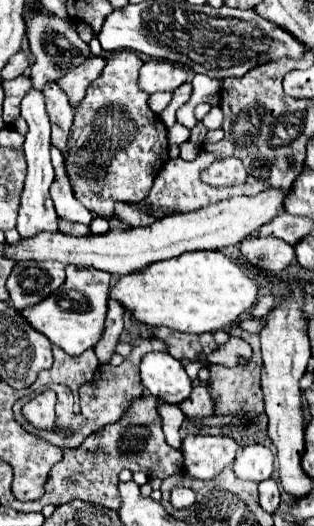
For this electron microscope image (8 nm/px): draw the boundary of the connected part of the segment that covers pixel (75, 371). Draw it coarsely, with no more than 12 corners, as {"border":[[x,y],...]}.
{"border":[[53,346],[53,368],[35,386],[65,384],[79,413],[79,388],[91,382],[99,366],[93,350],[69,356]]}

